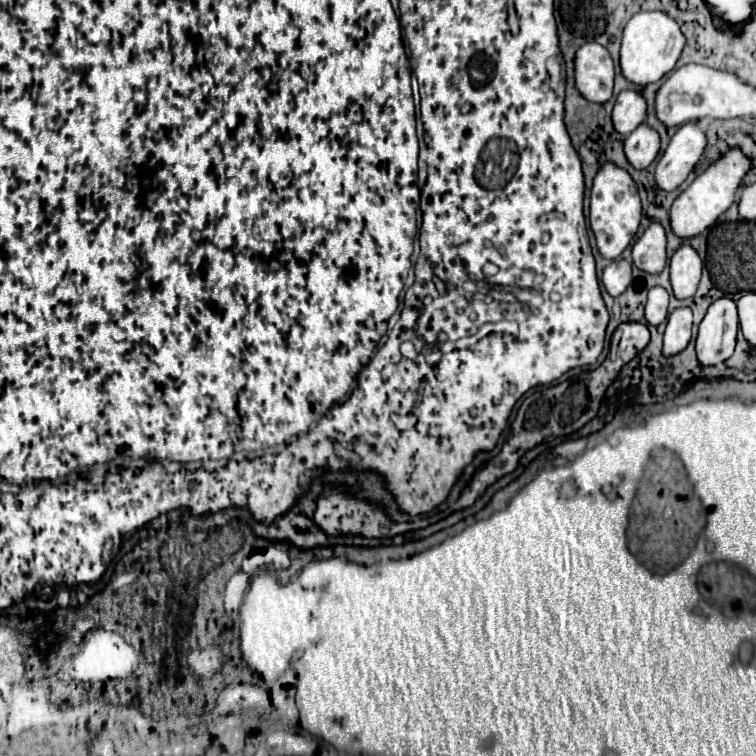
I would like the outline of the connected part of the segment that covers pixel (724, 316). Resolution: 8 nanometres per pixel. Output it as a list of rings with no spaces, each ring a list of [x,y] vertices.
[[[728,296],[714,300],[698,328],[696,352],[702,366],[714,366],[726,362],[736,346],[738,332],[738,308]]]

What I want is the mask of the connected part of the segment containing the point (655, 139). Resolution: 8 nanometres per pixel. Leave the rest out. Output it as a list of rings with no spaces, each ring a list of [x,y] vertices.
[[[642,124],[638,126],[632,134],[626,136],[626,142],[624,142],[624,152],[626,152],[626,158],[628,162],[638,168],[638,170],[644,170],[648,168],[654,158],[658,156],[660,152],[660,136],[654,128]]]

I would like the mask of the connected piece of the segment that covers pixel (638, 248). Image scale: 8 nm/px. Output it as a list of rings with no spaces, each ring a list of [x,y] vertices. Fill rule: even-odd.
[[[652,222],[644,234],[636,240],[632,246],[632,258],[634,266],[638,266],[644,272],[658,274],[666,266],[666,232],[660,222]]]

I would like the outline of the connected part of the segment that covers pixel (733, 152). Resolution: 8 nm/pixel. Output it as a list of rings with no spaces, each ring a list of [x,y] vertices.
[[[738,146],[728,148],[716,162],[712,162],[694,182],[674,200],[670,210],[670,224],[676,236],[692,238],[712,226],[720,214],[724,214],[736,200],[736,192],[742,188],[744,176],[752,170],[752,158],[748,158]]]

